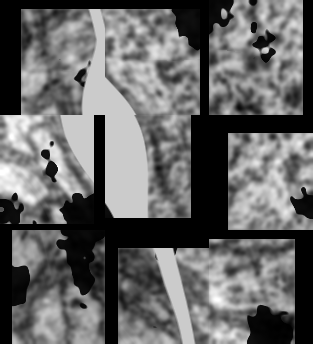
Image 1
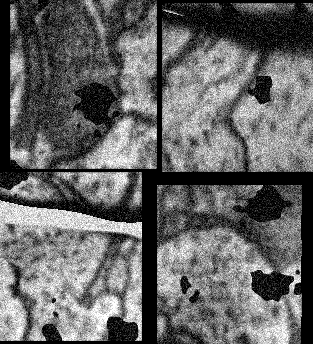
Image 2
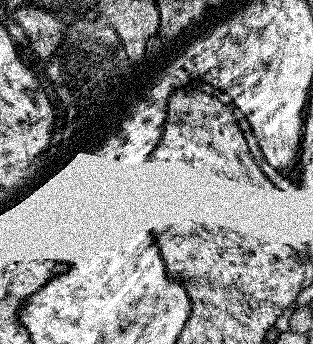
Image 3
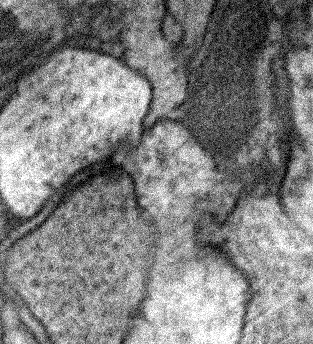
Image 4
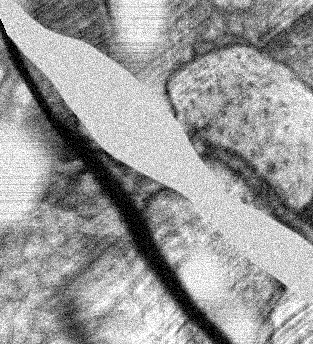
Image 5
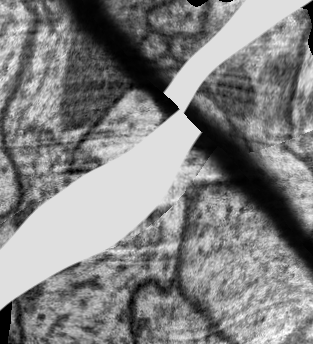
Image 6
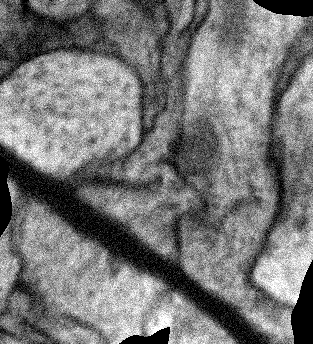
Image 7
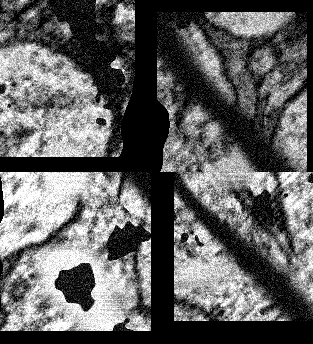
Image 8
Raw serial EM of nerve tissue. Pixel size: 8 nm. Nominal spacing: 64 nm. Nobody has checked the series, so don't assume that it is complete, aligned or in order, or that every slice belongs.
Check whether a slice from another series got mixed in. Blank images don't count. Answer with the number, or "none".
1

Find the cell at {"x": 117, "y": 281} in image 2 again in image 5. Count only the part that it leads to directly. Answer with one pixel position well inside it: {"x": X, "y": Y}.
{"x": 263, "y": 337}

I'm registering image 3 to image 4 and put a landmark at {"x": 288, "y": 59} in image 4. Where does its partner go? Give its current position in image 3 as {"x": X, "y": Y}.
{"x": 44, "y": 100}

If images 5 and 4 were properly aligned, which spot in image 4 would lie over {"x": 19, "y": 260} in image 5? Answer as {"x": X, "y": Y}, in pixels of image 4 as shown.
{"x": 273, "y": 251}

